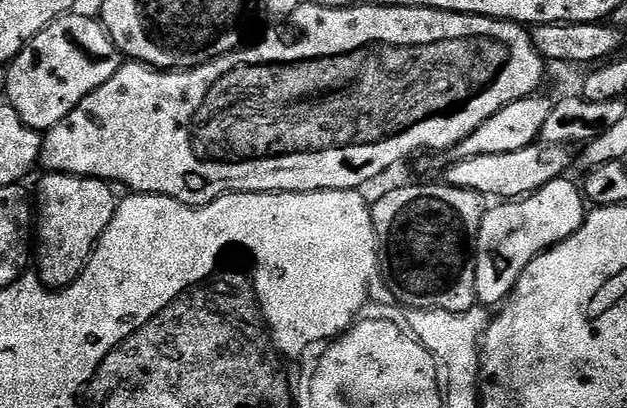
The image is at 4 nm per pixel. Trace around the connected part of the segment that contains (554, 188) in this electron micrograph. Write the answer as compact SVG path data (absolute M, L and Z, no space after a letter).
M570 178L553 180L544 185L540 190L530 193L509 202L498 202L493 205L495 208L487 207L482 213L478 241L474 244L474 273L476 274L477 303L482 306L498 306L505 301L506 297L516 286L520 274L535 260L542 252L549 248L555 248L560 242L572 238L576 230L585 224L588 215L588 201L582 195L581 187L574 184Z

